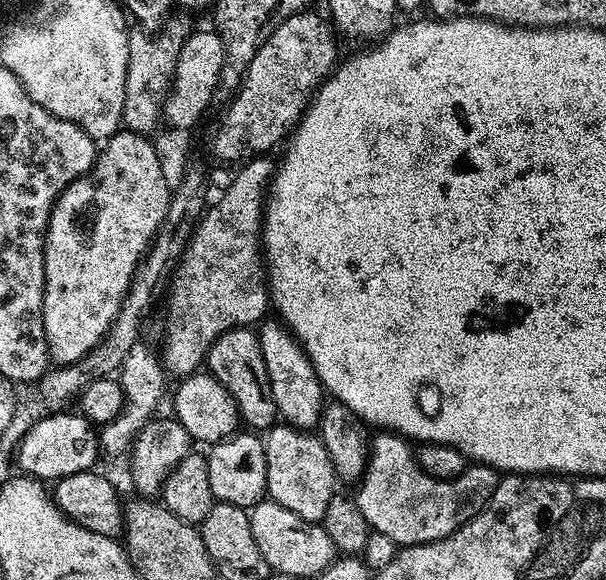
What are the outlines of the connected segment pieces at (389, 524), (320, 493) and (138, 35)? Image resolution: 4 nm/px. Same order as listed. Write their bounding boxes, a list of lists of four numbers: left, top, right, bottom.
[[354,434,497,546],[266,422,338,521],[123,17,194,134]]

